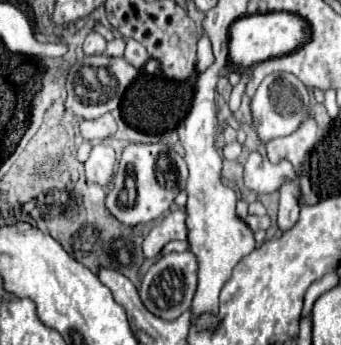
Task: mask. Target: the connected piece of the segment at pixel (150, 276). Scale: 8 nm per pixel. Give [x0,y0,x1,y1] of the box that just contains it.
[139,251,197,321]

